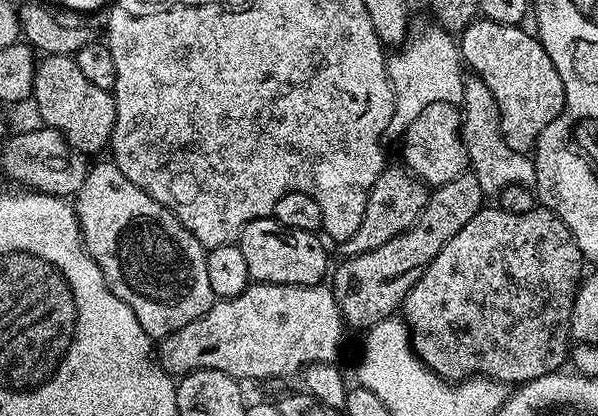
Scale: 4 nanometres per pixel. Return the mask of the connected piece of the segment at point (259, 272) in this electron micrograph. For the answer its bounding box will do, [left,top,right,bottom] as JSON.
[237,217,329,287]

